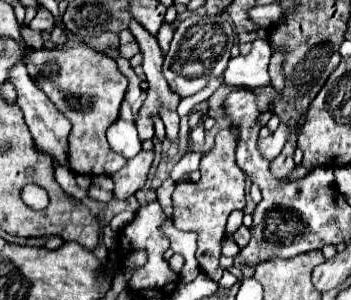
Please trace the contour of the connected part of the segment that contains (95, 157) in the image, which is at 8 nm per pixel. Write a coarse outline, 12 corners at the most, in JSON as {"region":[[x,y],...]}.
{"region":[[88,46],[34,50],[34,84],[72,122],[70,166],[112,176],[128,78]]}

